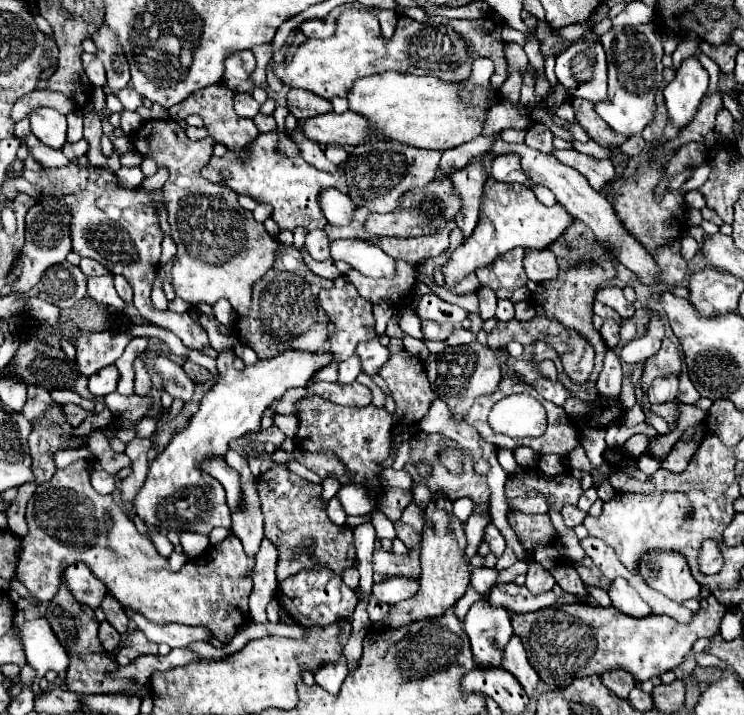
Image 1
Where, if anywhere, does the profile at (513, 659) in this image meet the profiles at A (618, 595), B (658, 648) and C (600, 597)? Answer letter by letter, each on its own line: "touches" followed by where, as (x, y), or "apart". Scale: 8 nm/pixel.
A: apart
B: touches (527, 655)
C: apart

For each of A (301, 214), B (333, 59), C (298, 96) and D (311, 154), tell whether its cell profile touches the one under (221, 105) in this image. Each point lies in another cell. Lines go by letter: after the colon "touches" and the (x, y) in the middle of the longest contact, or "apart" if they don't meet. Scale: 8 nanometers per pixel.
A: touches (252, 143)
B: apart
C: apart
D: apart

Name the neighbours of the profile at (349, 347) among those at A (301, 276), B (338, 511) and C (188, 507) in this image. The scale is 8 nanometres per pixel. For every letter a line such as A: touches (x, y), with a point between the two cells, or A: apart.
A: touches (320, 304)
B: apart
C: touches (324, 366)

